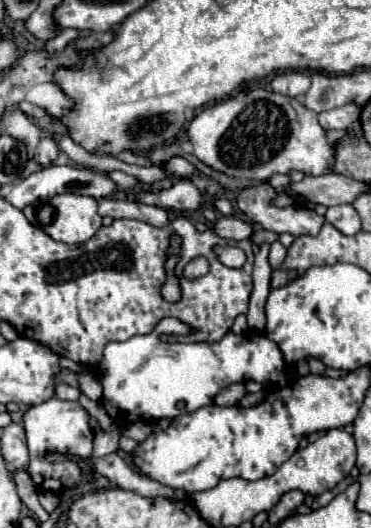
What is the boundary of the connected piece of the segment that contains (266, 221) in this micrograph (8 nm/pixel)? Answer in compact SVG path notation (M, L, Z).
M268 182L242 188L236 204L240 212L246 216L248 222L258 224L260 228L268 232L290 232L292 236L316 236L320 226L324 224L324 218L314 214L310 208L290 206L290 208L276 208L270 204L270 200L276 196L274 188Z

